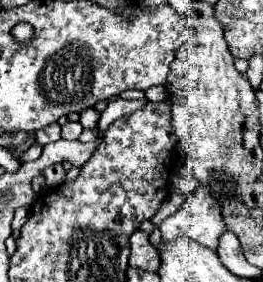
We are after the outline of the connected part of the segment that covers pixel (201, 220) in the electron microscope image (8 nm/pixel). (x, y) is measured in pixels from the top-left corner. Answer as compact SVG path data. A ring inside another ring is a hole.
M198 186L186 198L184 206L166 218L158 228L164 242L188 236L202 246L212 246L214 250L218 248L220 234L226 230L220 204L210 196L210 190L206 186Z

